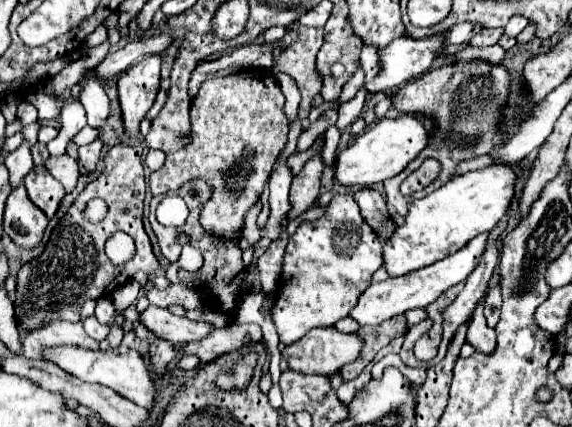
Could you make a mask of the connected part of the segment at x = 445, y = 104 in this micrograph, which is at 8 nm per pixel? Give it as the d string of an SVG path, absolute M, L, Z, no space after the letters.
M460 60L450 66L432 68L420 78L408 82L398 92L390 96L392 106L402 114L414 114L414 116L426 116L434 120L434 134L430 134L428 146L418 154L416 160L412 160L402 174L396 174L394 178L388 178L384 182L388 204L402 216L406 216L408 204L414 198L420 198L420 192L414 196L402 196L400 184L402 180L414 172L424 158L436 158L442 164L440 176L426 188L426 192L438 190L442 184L446 184L456 174L456 166L464 160L478 158L482 154L490 154L506 140L506 126L504 122L504 108L510 96L510 72L504 64L492 64L488 60Z

